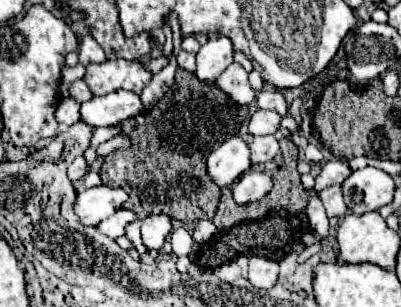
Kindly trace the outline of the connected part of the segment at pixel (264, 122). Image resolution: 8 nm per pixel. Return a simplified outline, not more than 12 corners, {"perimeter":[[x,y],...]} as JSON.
{"perimeter":[[257,110],[249,118],[249,134],[265,136],[279,130],[281,116]]}

